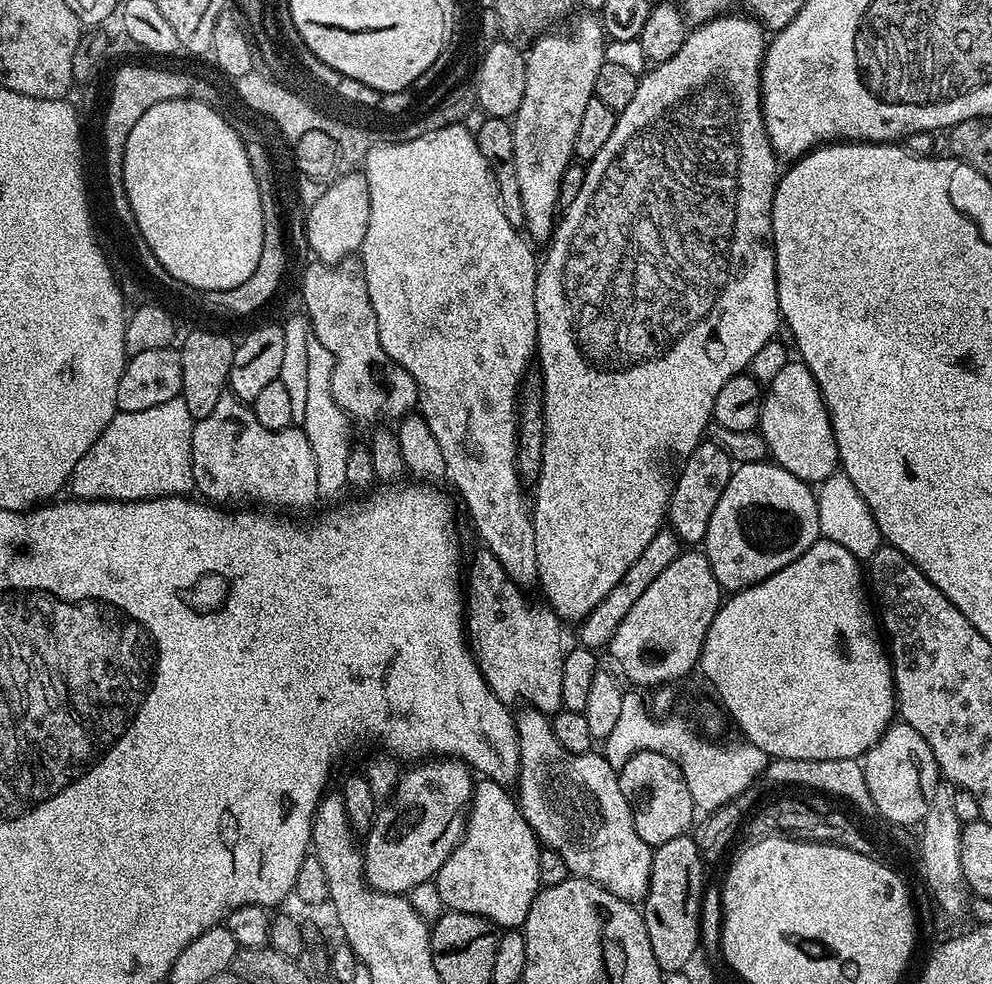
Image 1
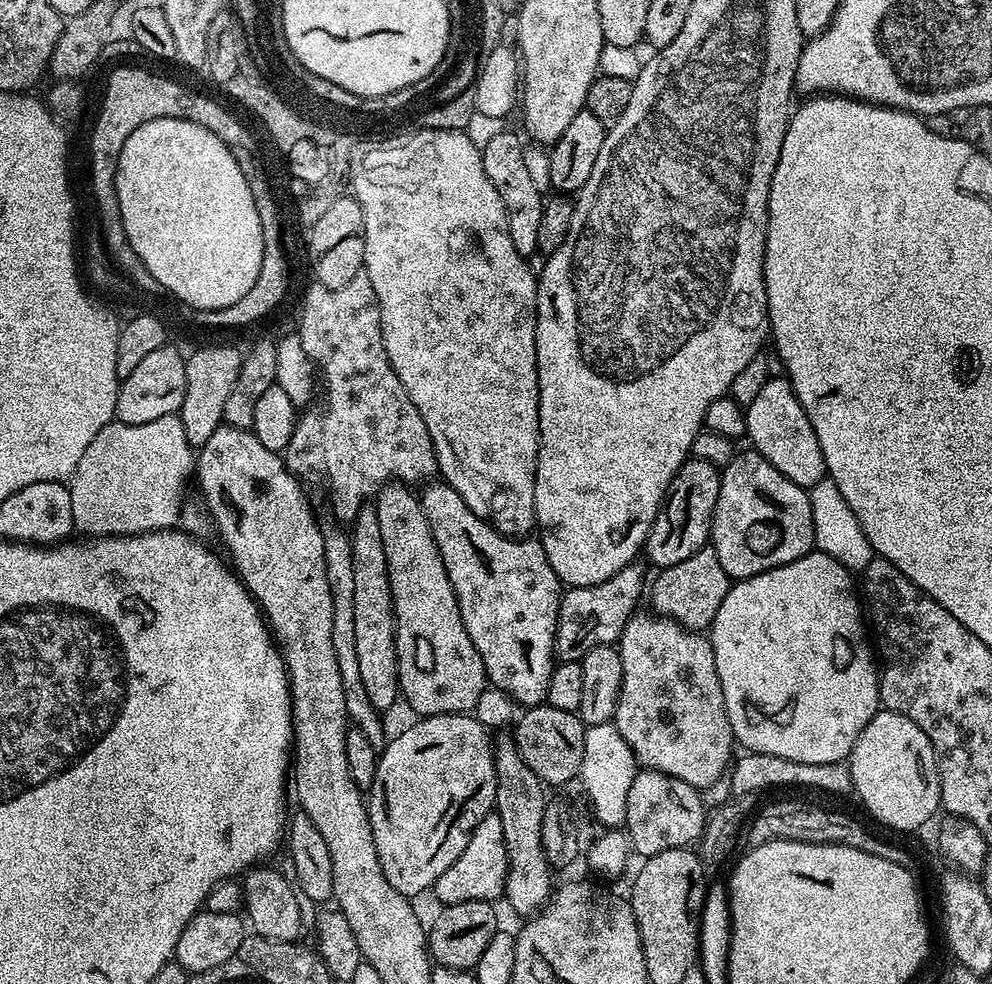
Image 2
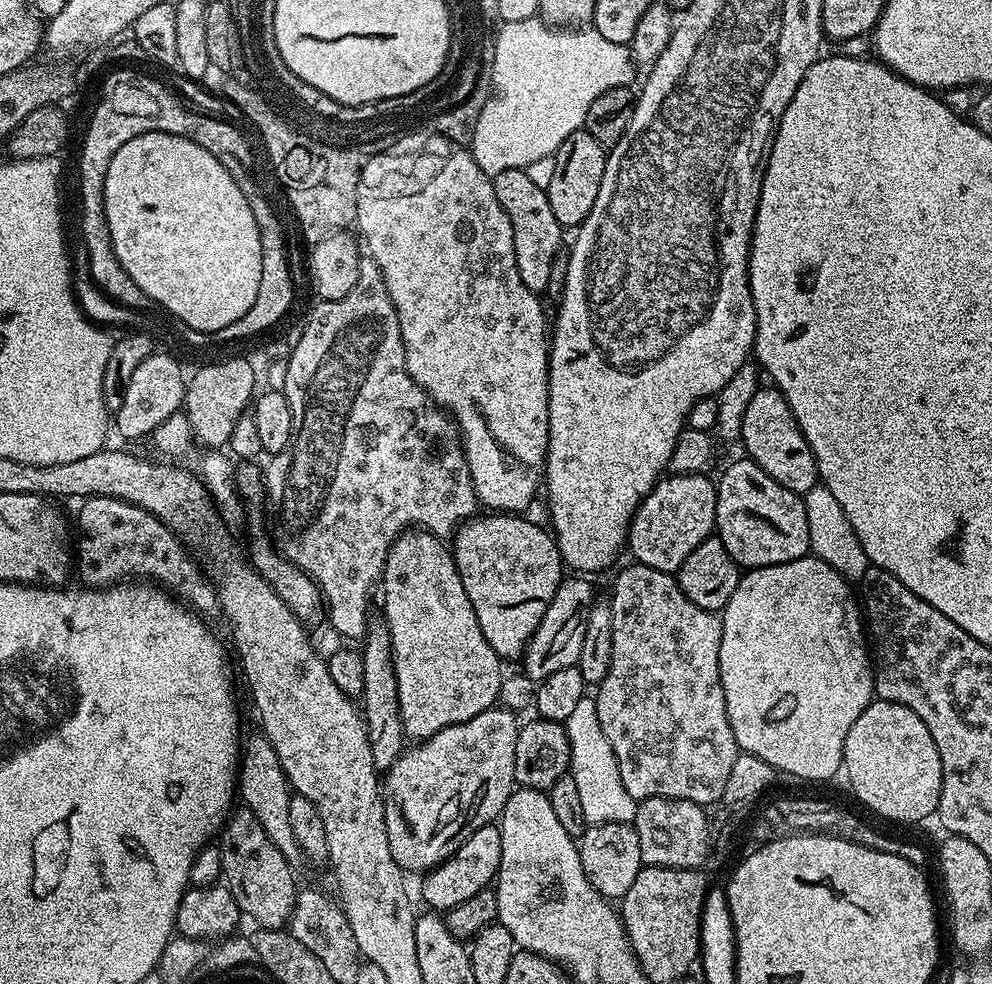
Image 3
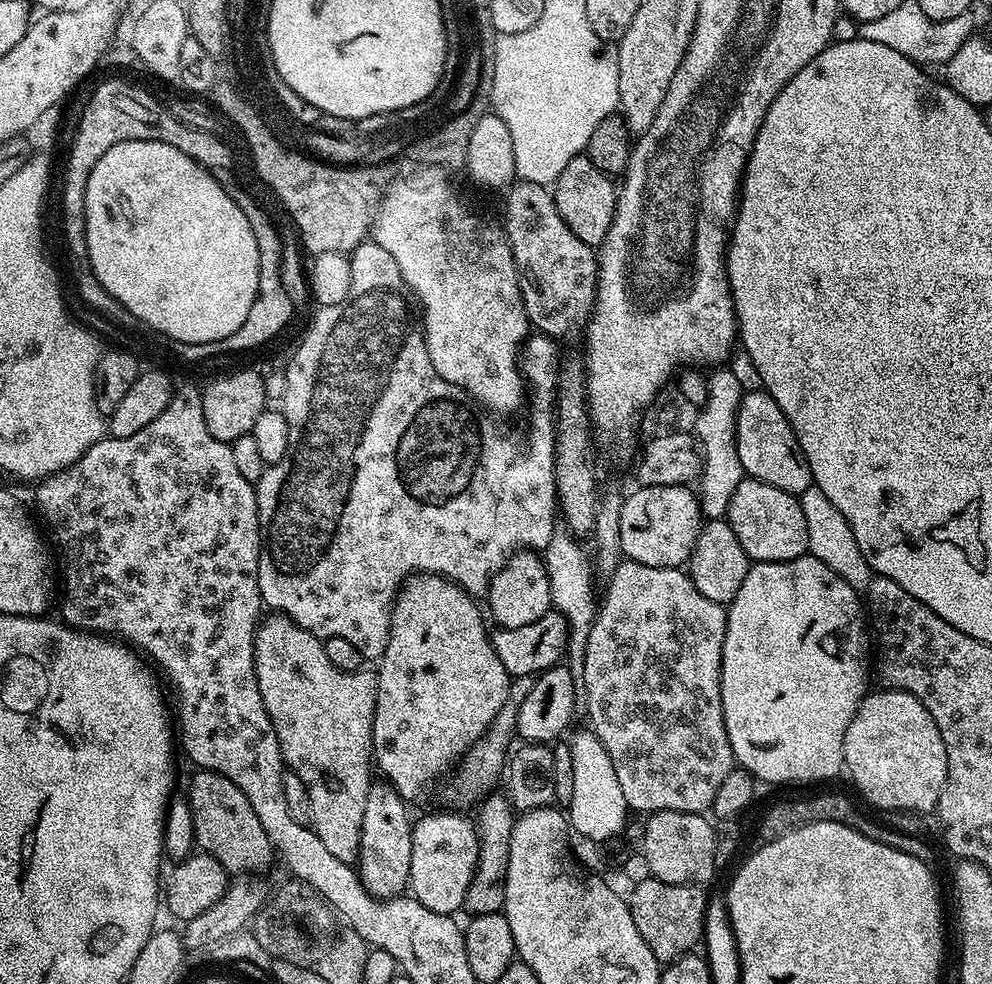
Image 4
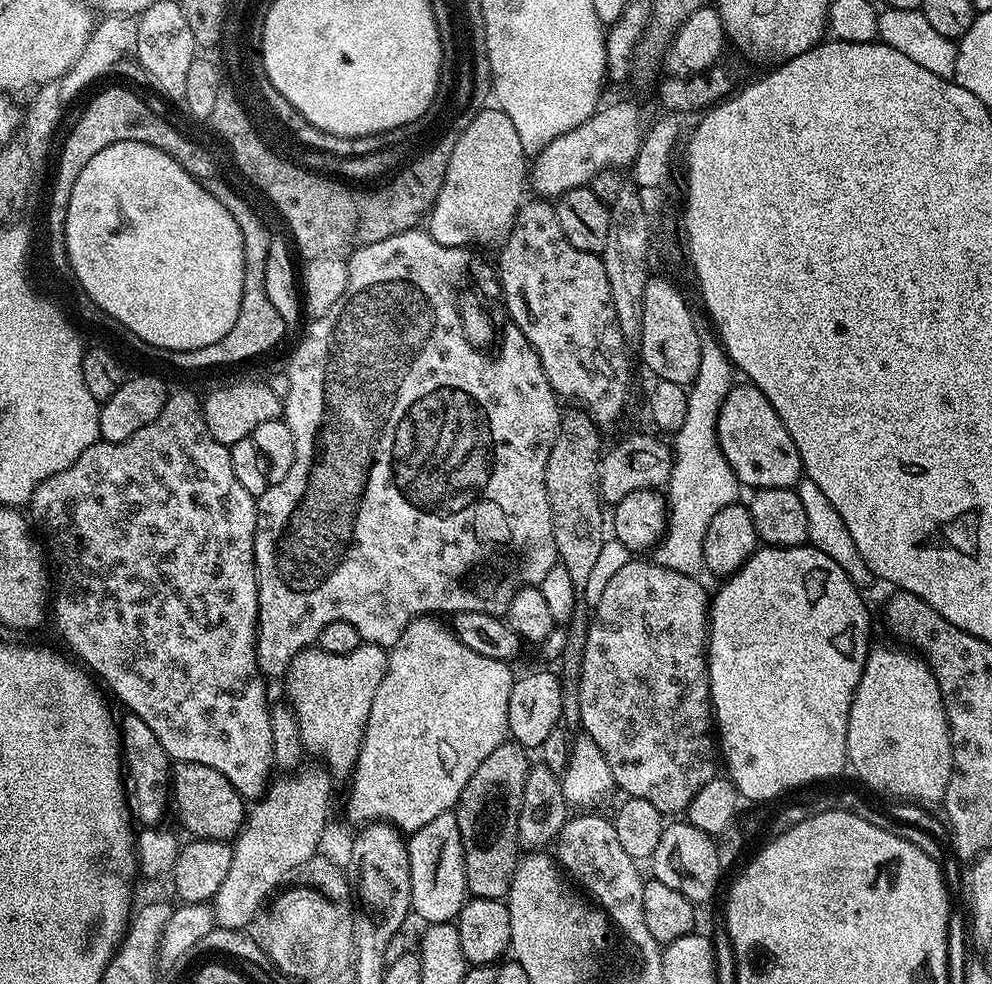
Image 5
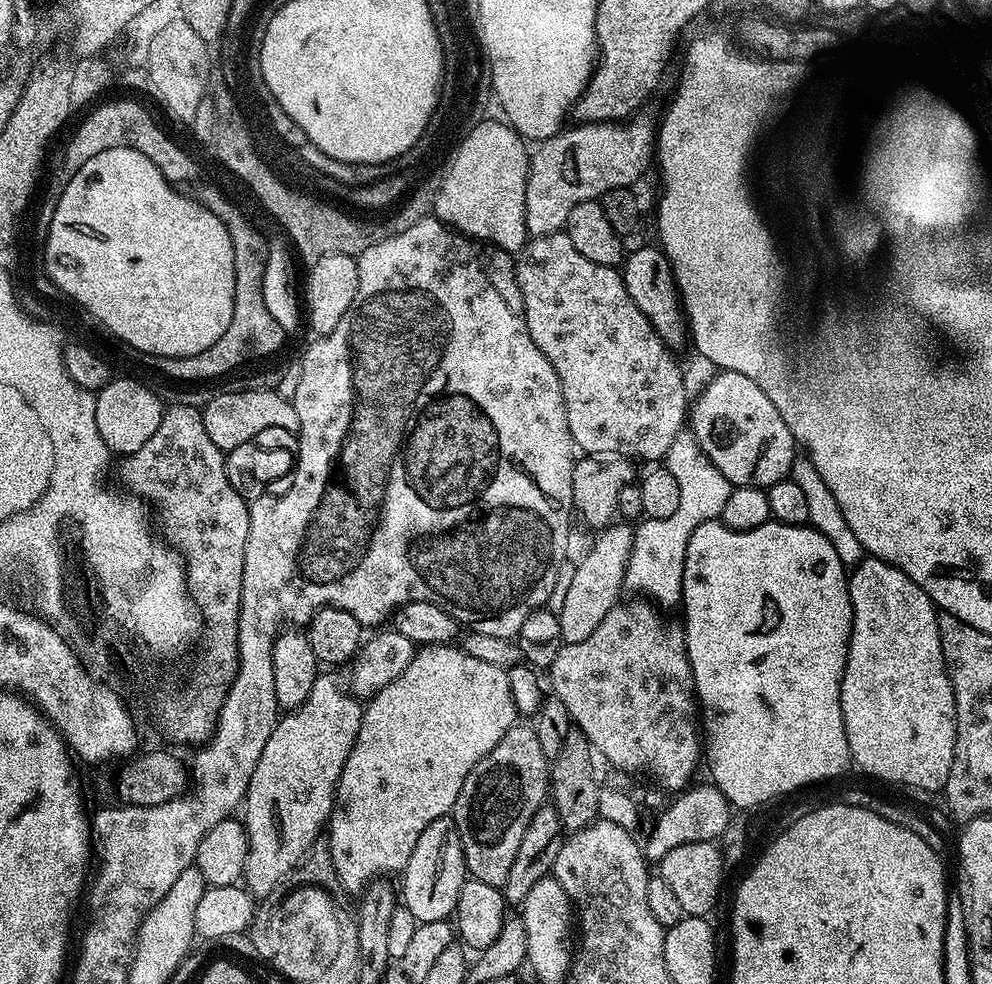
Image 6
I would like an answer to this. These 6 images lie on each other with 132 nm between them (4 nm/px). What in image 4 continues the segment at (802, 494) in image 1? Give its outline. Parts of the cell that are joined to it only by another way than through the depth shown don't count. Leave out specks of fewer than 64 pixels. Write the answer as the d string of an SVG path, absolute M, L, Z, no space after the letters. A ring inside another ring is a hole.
M741 478L734 498L730 498L726 519L734 534L738 534L738 542L742 542L749 561L793 560L807 553L806 518L799 499L786 490L778 490L761 480Z

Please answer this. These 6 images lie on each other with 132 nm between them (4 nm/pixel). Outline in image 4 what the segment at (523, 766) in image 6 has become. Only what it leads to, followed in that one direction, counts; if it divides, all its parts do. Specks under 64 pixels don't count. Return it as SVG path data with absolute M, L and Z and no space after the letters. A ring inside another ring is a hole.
M489 794L479 801L480 809L474 815L476 833L480 849L478 862L474 870L474 878L470 878L470 886L466 890L463 911L469 917L482 914L494 914L504 907L504 887L506 886L506 866L510 858L510 834L514 809L507 795Z

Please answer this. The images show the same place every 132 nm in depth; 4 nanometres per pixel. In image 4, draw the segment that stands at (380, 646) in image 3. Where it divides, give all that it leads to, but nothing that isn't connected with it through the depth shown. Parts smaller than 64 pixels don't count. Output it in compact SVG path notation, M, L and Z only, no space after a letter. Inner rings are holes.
M383 778L373 782L366 794L366 807L362 809L362 838L360 839L358 871L365 890L379 901L390 900L393 896L399 896L409 887L414 820L413 817L408 817L408 808L409 805L394 790L394 786Z

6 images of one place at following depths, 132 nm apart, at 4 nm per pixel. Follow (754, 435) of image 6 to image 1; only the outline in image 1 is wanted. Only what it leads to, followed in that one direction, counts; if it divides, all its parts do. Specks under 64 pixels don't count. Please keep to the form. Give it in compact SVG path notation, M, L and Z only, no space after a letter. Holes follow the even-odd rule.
M789 359L788 364L782 366L782 371L766 386L760 401L758 431L768 443L769 457L800 480L816 486L837 471L840 455L824 405L824 395L818 382L814 382L814 374L810 374L808 367L799 359Z

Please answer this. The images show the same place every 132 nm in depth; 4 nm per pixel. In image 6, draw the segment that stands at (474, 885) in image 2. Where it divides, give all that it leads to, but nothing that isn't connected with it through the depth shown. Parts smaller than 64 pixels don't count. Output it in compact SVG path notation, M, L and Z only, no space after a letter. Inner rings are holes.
M451 819L435 820L422 830L418 846L410 854L410 862L404 867L403 907L421 924L448 920L456 911L458 890L462 890L466 879L464 851L460 845L460 835Z

